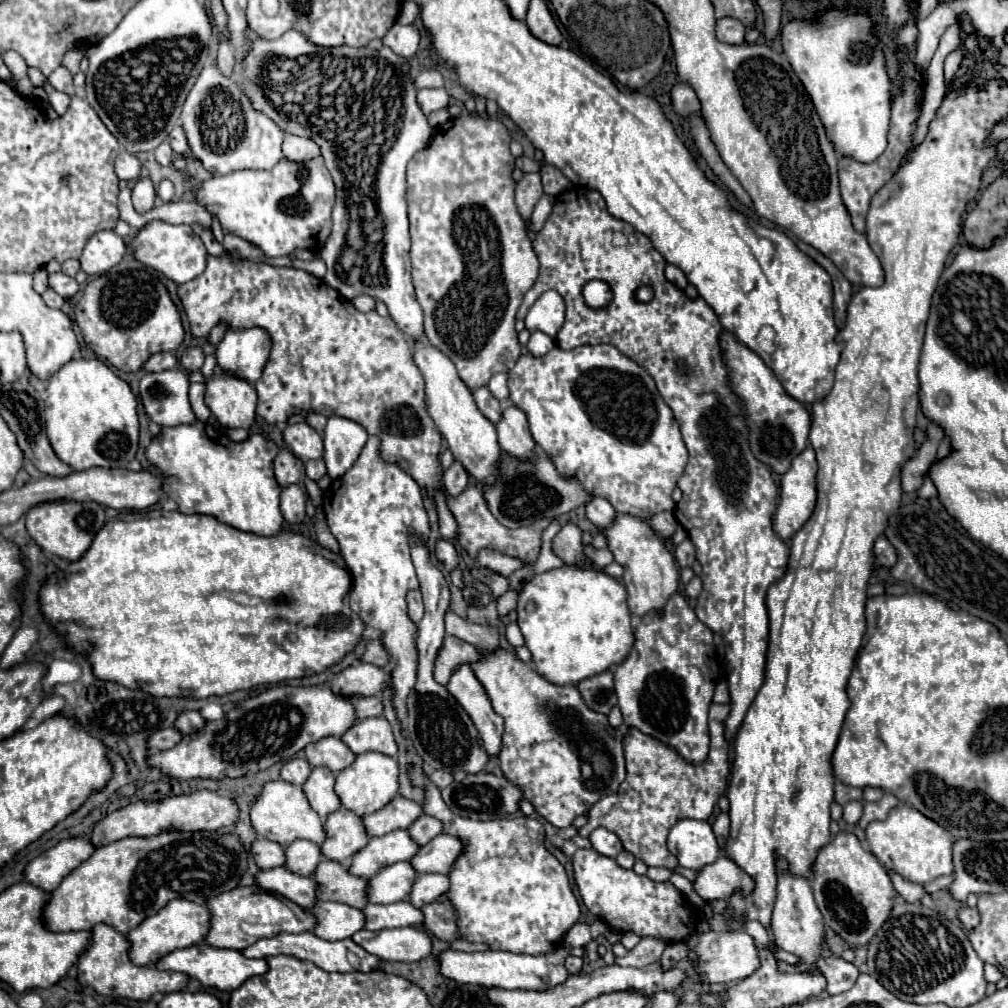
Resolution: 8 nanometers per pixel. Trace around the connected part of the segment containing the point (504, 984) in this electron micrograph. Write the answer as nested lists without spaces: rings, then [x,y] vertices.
[[[556,948],[544,956],[524,956],[524,954],[510,954],[510,952],[458,952],[458,950],[444,950],[438,956],[438,966],[444,978],[464,982],[464,984],[478,984],[478,986],[498,986],[498,988],[520,988],[520,990],[546,990],[550,986],[558,986],[568,978],[564,968],[564,960],[568,956],[566,948]]]

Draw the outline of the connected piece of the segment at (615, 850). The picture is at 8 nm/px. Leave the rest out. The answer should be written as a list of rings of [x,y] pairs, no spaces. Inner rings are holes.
[[[596,828],[590,834],[590,842],[592,842],[594,850],[598,850],[600,854],[610,856],[610,858],[616,858],[624,850],[620,838],[612,830],[606,830],[606,828]]]

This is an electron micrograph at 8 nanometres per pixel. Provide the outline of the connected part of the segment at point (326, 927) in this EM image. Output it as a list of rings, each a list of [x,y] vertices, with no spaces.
[[[318,902],[306,910],[316,918],[314,934],[326,940],[344,940],[364,928],[364,914],[358,908],[340,902]]]

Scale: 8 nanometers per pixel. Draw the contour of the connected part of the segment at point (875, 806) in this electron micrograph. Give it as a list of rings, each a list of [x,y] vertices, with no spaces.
[[[884,794],[878,802],[864,802],[864,812],[862,812],[862,818],[858,822],[860,828],[866,828],[872,820],[886,820],[888,812],[898,804],[900,800],[894,798],[894,794]]]

